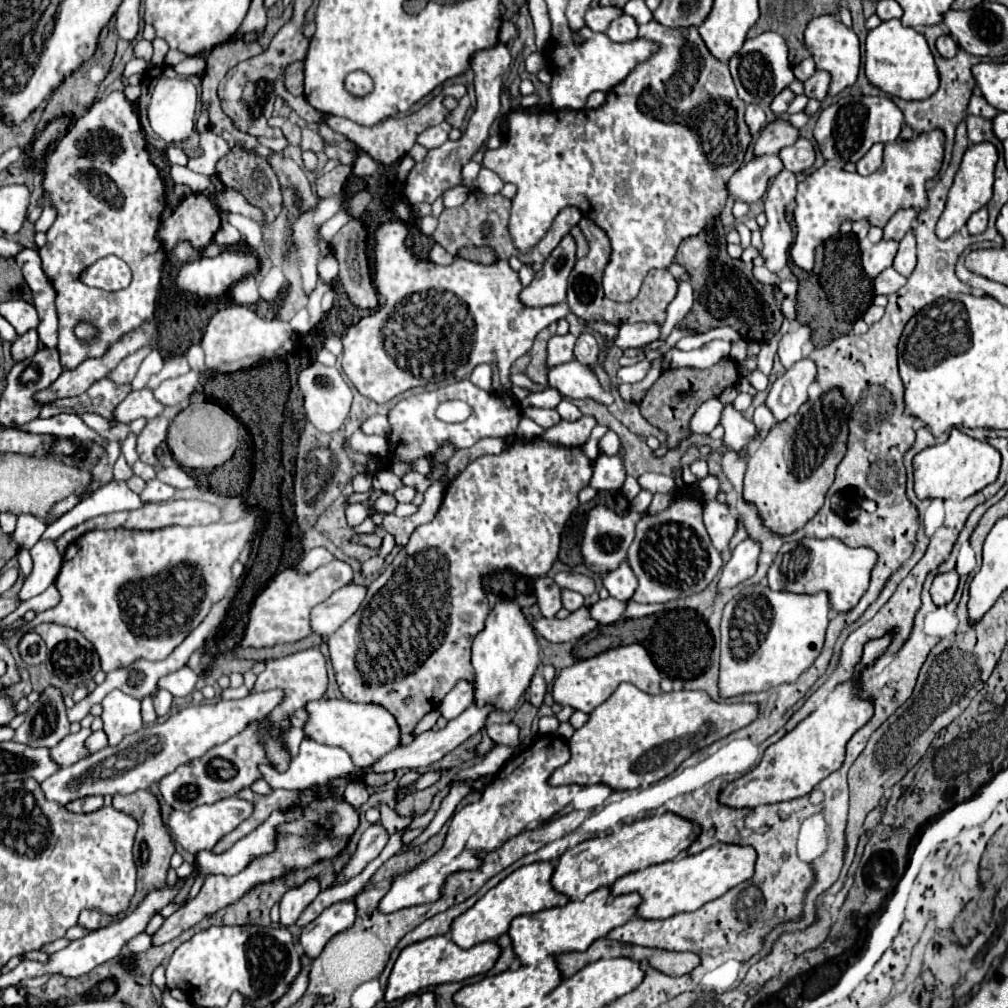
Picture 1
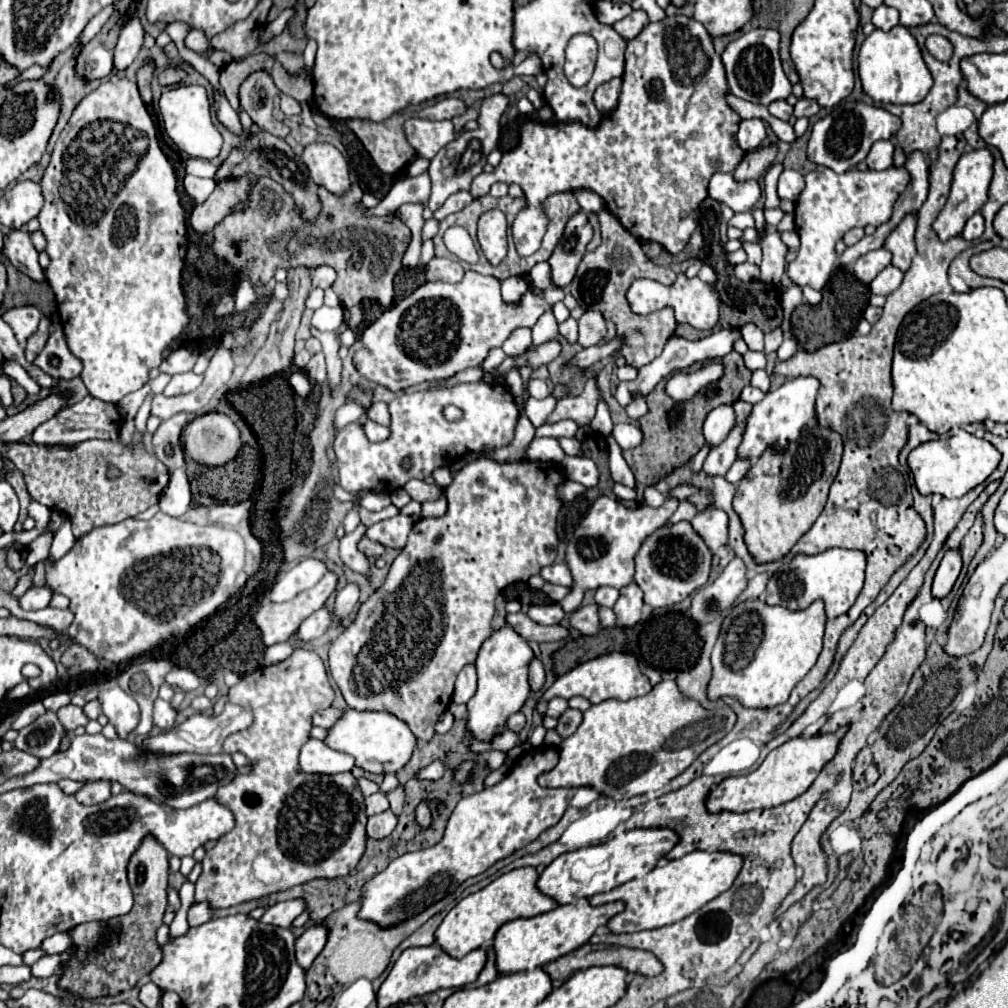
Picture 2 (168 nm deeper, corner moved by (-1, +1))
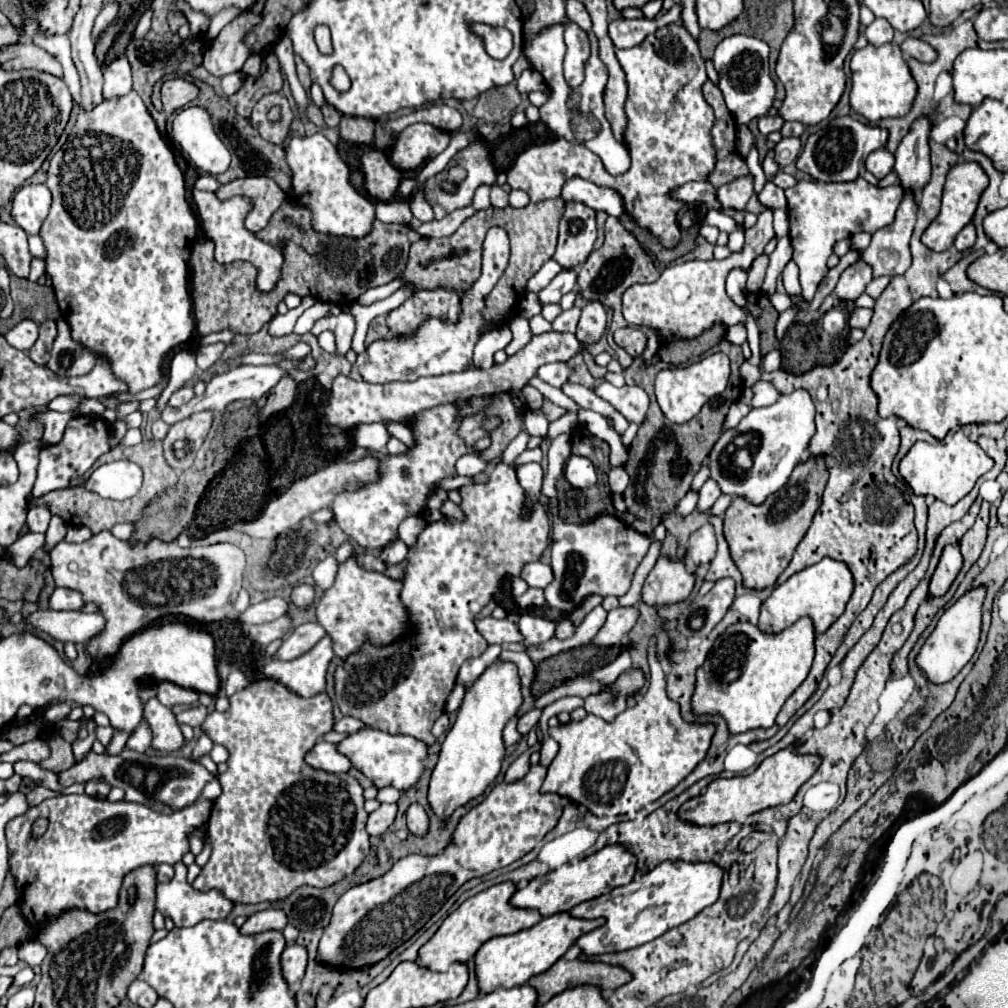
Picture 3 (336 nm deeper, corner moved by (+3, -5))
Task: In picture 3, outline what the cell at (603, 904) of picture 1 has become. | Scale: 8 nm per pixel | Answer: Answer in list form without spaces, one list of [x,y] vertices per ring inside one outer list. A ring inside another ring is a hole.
[[[558,912],[554,916],[542,918],[536,926],[528,930],[520,930],[516,934],[508,936],[496,936],[484,942],[476,954],[476,974],[478,974],[478,984],[480,992],[488,994],[496,990],[498,986],[514,988],[520,984],[526,984],[532,976],[546,972],[558,958],[562,958],[576,940],[594,930],[600,928],[606,920],[604,918],[594,918],[594,920],[580,920],[570,916],[568,912]]]

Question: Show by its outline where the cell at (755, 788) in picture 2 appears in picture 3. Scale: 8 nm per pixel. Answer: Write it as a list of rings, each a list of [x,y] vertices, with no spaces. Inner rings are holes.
[[[790,748],[780,750],[774,756],[766,758],[750,776],[718,778],[710,782],[710,786],[698,798],[692,798],[680,806],[678,816],[698,826],[714,826],[722,822],[740,822],[754,812],[788,804],[796,796],[798,788],[818,770],[820,762],[822,758],[816,754],[798,754]]]

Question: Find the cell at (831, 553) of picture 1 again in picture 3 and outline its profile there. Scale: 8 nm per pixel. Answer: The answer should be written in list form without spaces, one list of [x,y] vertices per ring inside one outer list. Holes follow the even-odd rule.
[[[822,558],[818,564],[792,574],[784,584],[772,590],[772,594],[762,604],[758,626],[764,628],[764,632],[782,632],[784,628],[792,626],[798,618],[810,616],[814,620],[816,632],[822,634],[832,626],[832,622],[838,616],[842,616],[852,592],[854,592],[854,576],[848,564],[832,558]]]

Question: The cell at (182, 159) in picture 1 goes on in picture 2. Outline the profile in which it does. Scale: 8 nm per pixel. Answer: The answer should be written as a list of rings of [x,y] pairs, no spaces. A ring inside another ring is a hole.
[[[190,158],[186,160],[186,172],[200,176],[200,178],[214,178],[216,176],[216,166],[210,160],[198,160],[198,158]]]

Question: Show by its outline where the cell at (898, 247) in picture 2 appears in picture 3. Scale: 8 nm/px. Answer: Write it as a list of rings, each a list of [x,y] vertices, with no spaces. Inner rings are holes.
[[[906,192],[894,222],[872,234],[872,242],[864,250],[862,260],[872,266],[874,276],[898,276],[910,268],[912,256],[908,242],[916,224],[916,210],[914,194]]]

